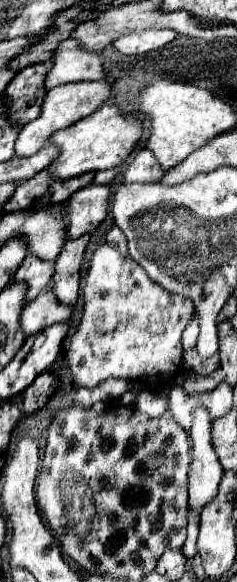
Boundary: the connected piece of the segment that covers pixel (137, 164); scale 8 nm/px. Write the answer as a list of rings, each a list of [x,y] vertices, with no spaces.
[[[140,149],[132,155],[130,163],[126,165],[124,173],[122,173],[122,181],[124,183],[150,183],[150,181],[158,181],[160,177],[160,165],[156,163],[154,155],[148,149]]]

